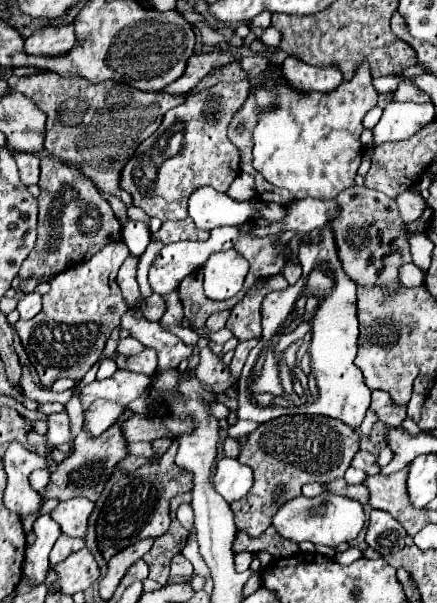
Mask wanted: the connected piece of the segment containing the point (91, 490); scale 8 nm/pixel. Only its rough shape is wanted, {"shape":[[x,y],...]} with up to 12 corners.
{"shape":[[126,410],[106,432],[74,438],[50,476],[48,498],[96,502],[118,462]]}

